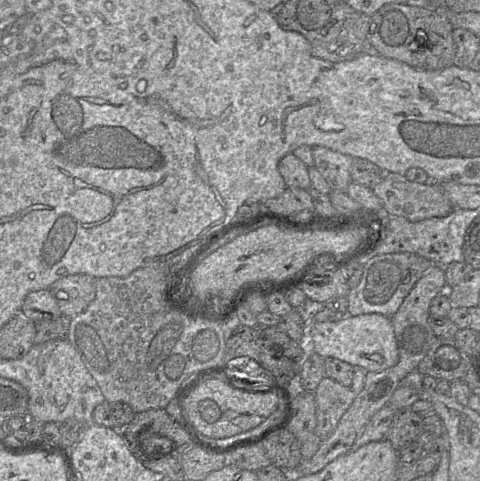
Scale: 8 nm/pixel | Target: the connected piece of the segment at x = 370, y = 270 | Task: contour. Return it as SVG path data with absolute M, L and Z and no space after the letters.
M389 253L364 260L364 270L357 286L347 293L348 315L358 316L380 313L388 318L394 316L416 282L435 265L432 261L413 253Z

